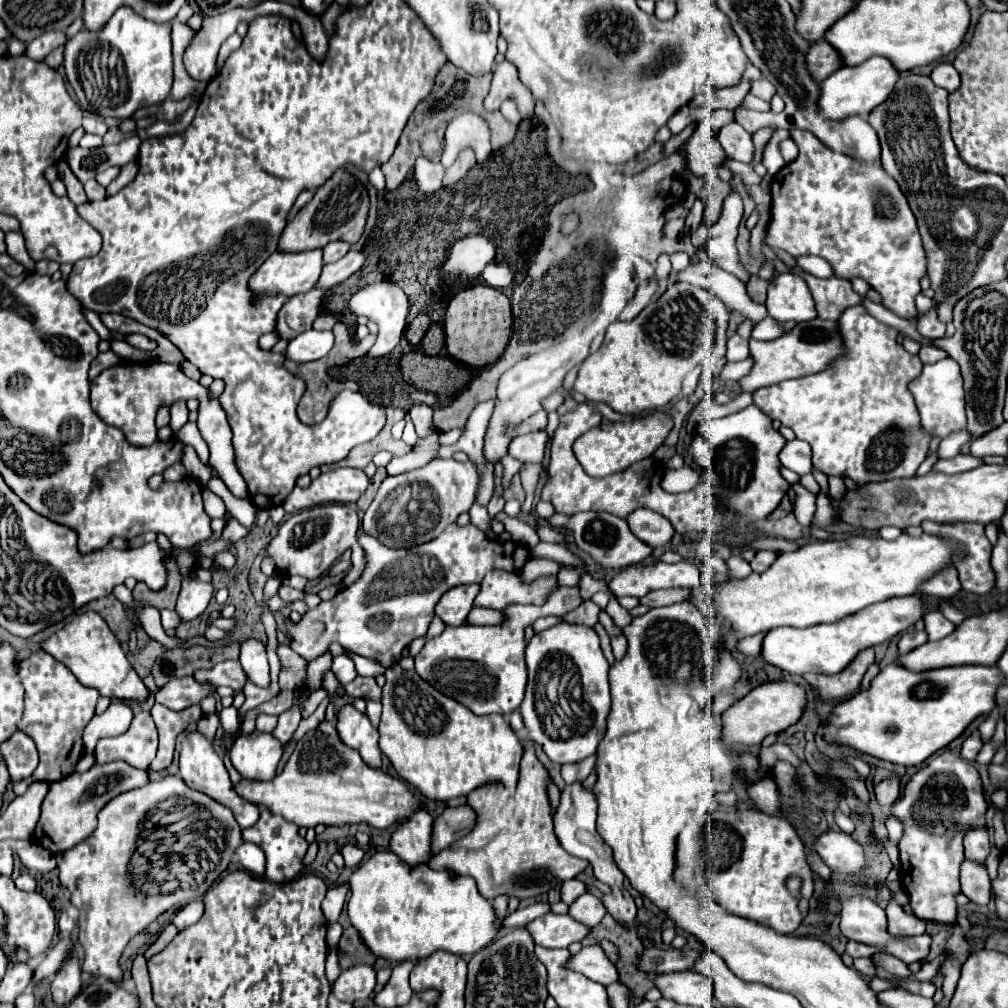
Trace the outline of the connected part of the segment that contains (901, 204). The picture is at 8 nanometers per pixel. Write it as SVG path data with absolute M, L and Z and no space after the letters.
M792 129L790 137L796 141L800 155L790 165L778 171L770 185L772 193L772 221L768 225L766 243L772 249L782 249L794 259L802 255L818 255L830 263L834 275L840 279L864 279L874 291L882 295L882 305L904 319L916 319L914 297L920 293L920 279L928 271L926 253L920 241L916 217L898 187L898 183L886 175L880 161L864 163L850 159L850 155L828 149L810 131Z

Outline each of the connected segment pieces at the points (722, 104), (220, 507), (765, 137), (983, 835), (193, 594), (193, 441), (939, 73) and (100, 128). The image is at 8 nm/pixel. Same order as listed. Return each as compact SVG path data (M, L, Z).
M746 61L746 71L740 83L730 89L716 91L710 99L710 109L732 109L732 111L738 109L742 105L742 99L750 91L750 81L756 81L756 79L762 79L762 73L750 61Z
M206 488L202 490L202 497L206 513L211 518L222 518L227 526L228 521L225 517L227 509L222 499Z
M764 127L764 129L758 129L754 135L752 135L752 141L754 141L754 147L756 147L756 157L754 157L754 161L750 163L752 167L762 159L762 149L764 149L764 145L770 141L770 137L772 137L772 131L774 131L774 127L770 129L770 127Z
M970 831L964 839L964 849L966 849L966 859L976 863L976 865L986 865L986 857L990 855L990 839L986 831Z
M183 579L181 588L177 599L176 612L182 620L181 623L184 623L204 612L214 595L214 587L212 587L212 583L203 583L198 579Z
M188 421L188 423L178 431L176 437L182 439L182 443L194 447L196 453L198 453L198 457L200 457L200 461L208 463L208 445L206 445L206 441L202 439L202 435L200 435L200 431L198 431L198 425L196 425L194 421Z
M938 63L932 69L932 75L930 77L932 77L932 81L938 87L946 89L948 93L954 93L960 87L960 75L958 75L958 71L954 69L952 63Z
M94 113L85 115L82 121L82 127L86 133L104 135L108 128L104 123L104 118Z

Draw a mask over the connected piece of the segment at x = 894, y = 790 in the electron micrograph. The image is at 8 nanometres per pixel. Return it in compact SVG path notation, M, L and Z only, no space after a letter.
M890 775L886 779L882 779L876 785L876 799L882 807L890 807L896 799L898 799L898 791L900 791L900 777L898 775Z

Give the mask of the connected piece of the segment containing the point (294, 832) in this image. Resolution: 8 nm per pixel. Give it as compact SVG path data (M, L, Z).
M262 811L258 823L244 829L242 835L250 843L258 843L258 847L262 847L262 851L266 853L266 879L274 883L286 883L302 871L302 857L308 851L308 843L298 835L298 827L294 827L294 823L286 823L286 819L282 819L280 815Z

